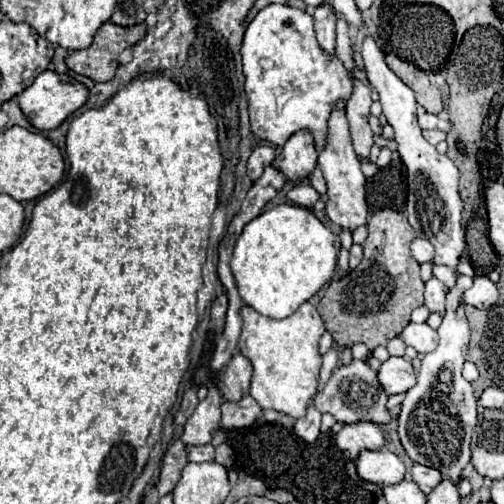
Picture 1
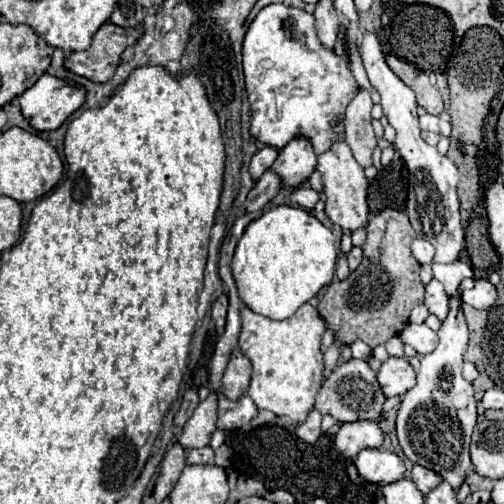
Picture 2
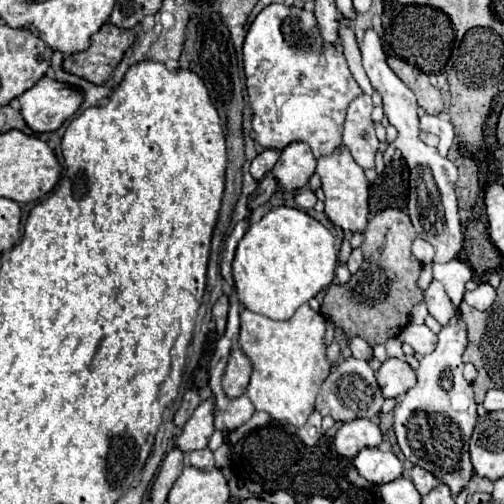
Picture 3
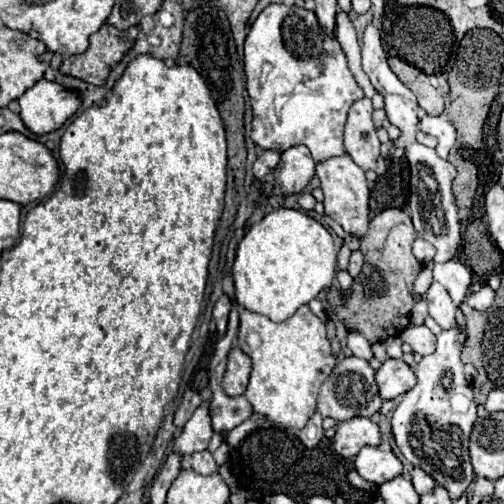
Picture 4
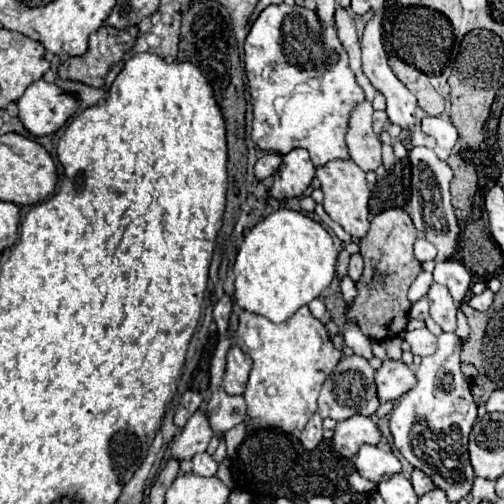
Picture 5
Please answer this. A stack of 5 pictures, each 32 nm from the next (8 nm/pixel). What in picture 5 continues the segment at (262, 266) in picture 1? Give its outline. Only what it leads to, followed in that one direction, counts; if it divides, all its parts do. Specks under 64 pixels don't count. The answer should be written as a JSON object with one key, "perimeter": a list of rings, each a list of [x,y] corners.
{"perimeter":[[[280,208],[252,226],[242,240],[232,268],[236,278],[234,300],[248,312],[284,322],[330,286],[336,276],[336,256],[332,236],[322,224],[302,212]]]}

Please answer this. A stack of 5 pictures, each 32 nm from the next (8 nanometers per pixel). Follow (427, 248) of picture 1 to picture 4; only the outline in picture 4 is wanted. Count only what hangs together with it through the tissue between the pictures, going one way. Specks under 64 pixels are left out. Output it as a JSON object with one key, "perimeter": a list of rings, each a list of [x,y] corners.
{"perimeter":[[[416,238],[416,240],[414,240],[414,246],[412,246],[412,252],[414,252],[414,256],[416,256],[422,264],[428,264],[428,262],[432,262],[432,258],[434,258],[434,254],[436,254],[436,248],[432,248],[432,244],[428,244],[426,240]]]}

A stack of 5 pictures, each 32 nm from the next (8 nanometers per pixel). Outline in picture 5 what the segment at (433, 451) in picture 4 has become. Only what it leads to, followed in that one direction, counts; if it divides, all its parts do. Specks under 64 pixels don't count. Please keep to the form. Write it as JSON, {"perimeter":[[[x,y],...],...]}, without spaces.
{"perimeter":[[[442,332],[438,350],[422,358],[416,368],[418,384],[400,398],[390,418],[390,430],[400,454],[414,468],[426,472],[438,488],[444,488],[450,502],[466,498],[474,482],[474,470],[468,460],[468,436],[476,420],[476,404],[470,384],[460,370],[460,350],[462,340],[454,332]]]}

